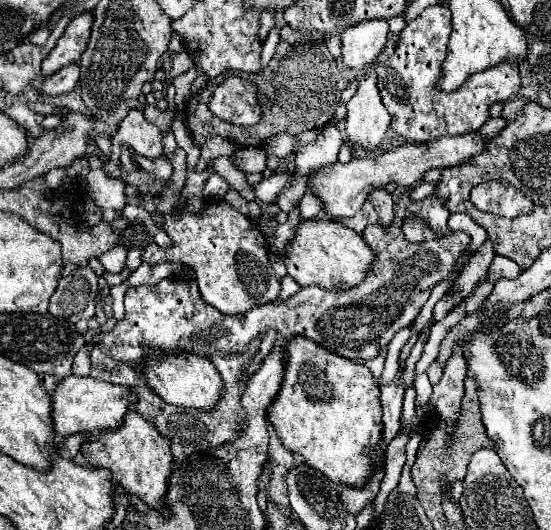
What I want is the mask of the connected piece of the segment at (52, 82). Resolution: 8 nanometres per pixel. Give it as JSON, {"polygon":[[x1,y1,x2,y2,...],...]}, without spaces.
{"polygon":[[72,64,72,66,66,66,62,70,58,70,56,74,44,78,44,84,40,86,40,94,44,96,58,96,58,94,66,94,66,92,72,92,76,82,78,82,78,64]]}

